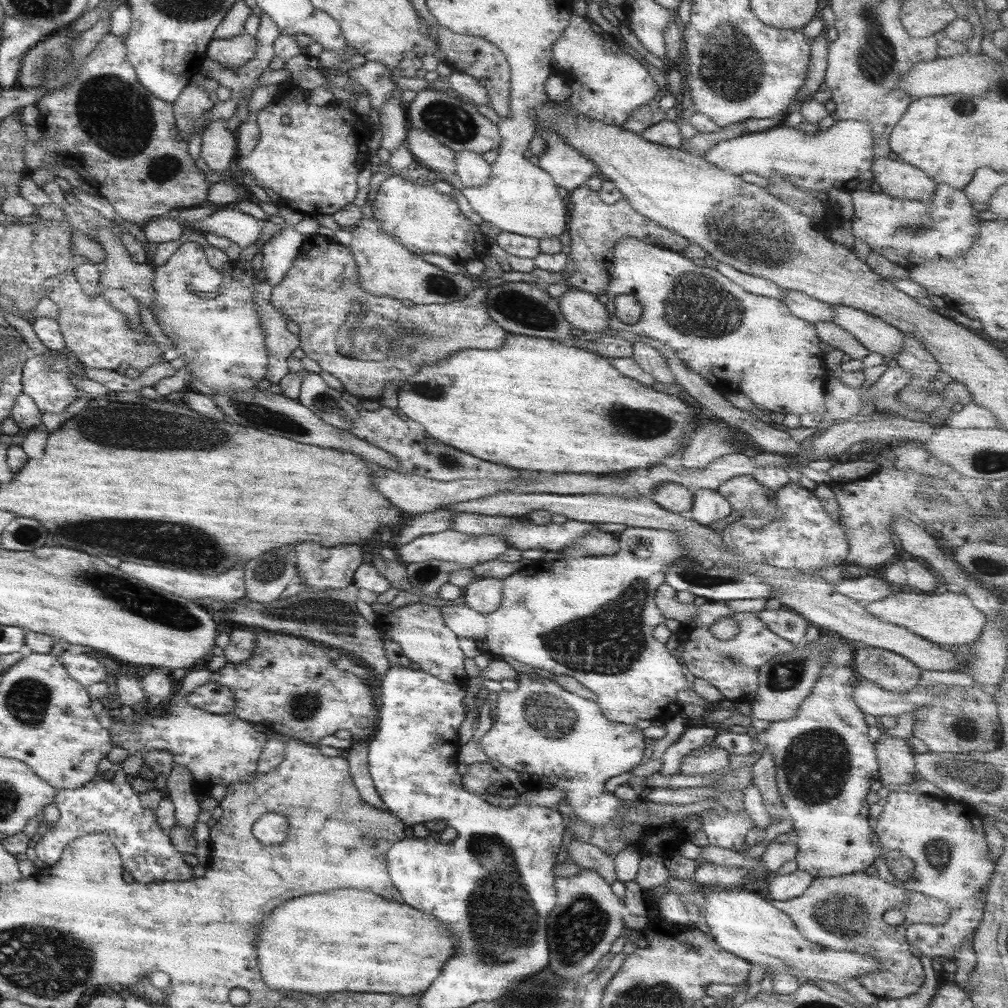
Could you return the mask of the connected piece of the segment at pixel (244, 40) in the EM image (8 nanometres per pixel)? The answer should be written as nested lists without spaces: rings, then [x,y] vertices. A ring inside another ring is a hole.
[[[243,30],[230,39],[212,39],[204,55],[227,70],[235,71],[253,58],[256,48],[256,39]]]

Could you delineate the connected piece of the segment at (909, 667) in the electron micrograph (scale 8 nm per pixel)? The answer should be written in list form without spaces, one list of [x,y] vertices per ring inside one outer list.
[[[865,647],[852,658],[855,675],[891,694],[907,694],[919,682],[920,669],[901,655],[888,650]]]

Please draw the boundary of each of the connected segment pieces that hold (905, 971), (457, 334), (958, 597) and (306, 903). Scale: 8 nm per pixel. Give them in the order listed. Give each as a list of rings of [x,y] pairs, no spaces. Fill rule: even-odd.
[[[863,871],[858,873],[851,873],[848,875],[838,876],[838,877],[813,877],[811,884],[799,895],[795,898],[787,899],[786,901],[773,901],[770,903],[781,912],[784,912],[790,919],[791,922],[795,925],[795,928],[803,935],[803,938],[806,938],[809,942],[813,944],[822,946],[826,949],[836,950],[836,951],[845,951],[845,952],[854,952],[859,954],[864,954],[874,958],[876,961],[880,962],[880,966],[878,966],[877,975],[872,976],[863,976],[855,979],[861,986],[864,986],[871,994],[878,996],[879,998],[885,998],[889,1000],[895,1000],[898,998],[905,998],[910,994],[915,994],[919,990],[919,987],[923,985],[924,980],[924,972],[922,969],[922,963],[919,960],[919,956],[914,953],[914,951],[908,946],[907,941],[904,939],[904,934],[906,928],[912,924],[929,924],[933,926],[939,926],[948,920],[950,917],[950,910],[948,906],[944,902],[939,902],[937,899],[925,896],[924,894],[905,889],[903,887],[899,887],[897,885],[889,884],[884,880],[881,880],[876,875],[867,875]],[[889,908],[897,908],[903,912],[905,915],[905,919],[902,924],[899,925],[888,925],[883,921],[883,912],[885,910],[889,910]]]
[[[311,234],[306,236],[303,240],[302,246],[299,248],[297,256],[295,256],[294,262],[291,262],[291,268],[287,270],[287,274],[281,278],[277,286],[268,288],[267,300],[270,305],[282,312],[289,322],[294,322],[295,326],[298,326],[299,332],[298,347],[304,352],[304,356],[315,360],[319,368],[323,372],[329,372],[331,376],[334,376],[341,382],[344,394],[358,397],[360,399],[367,400],[379,400],[383,386],[385,384],[393,384],[393,386],[401,386],[408,378],[411,378],[420,368],[424,366],[431,366],[436,362],[439,362],[442,358],[447,358],[448,354],[453,354],[458,350],[475,349],[475,350],[495,350],[503,344],[503,340],[508,336],[504,328],[501,328],[497,323],[494,323],[487,314],[487,307],[484,303],[486,297],[485,287],[475,287],[470,290],[461,300],[455,302],[446,302],[445,304],[434,304],[434,305],[412,305],[404,306],[401,301],[389,298],[387,296],[371,296],[367,294],[357,282],[357,267],[351,257],[350,249],[345,246],[340,246],[332,238],[325,238],[319,236],[319,234]]]
[[[903,590],[881,600],[866,603],[864,609],[883,622],[901,626],[940,647],[962,647],[980,637],[986,616],[963,593],[921,593]]]
[[[329,890],[321,894],[307,894],[301,898],[291,898],[277,906],[265,920],[257,938],[257,962],[259,962],[259,972],[261,980],[273,988],[273,990],[297,990],[297,992],[323,996],[325,993],[355,993],[355,992],[377,992],[377,994],[399,994],[399,996],[413,996],[429,988],[429,984],[439,976],[439,968],[443,962],[451,956],[453,952],[453,942],[451,936],[447,934],[445,926],[439,926],[435,918],[427,914],[419,914],[417,910],[411,910],[409,906],[399,902],[387,902],[371,892],[361,892],[361,890]]]

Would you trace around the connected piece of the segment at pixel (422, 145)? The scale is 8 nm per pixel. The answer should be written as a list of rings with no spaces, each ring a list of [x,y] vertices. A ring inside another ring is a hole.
[[[407,126],[405,146],[420,165],[439,172],[453,189],[461,190],[464,187],[455,174],[456,152],[440,143],[433,135]]]

